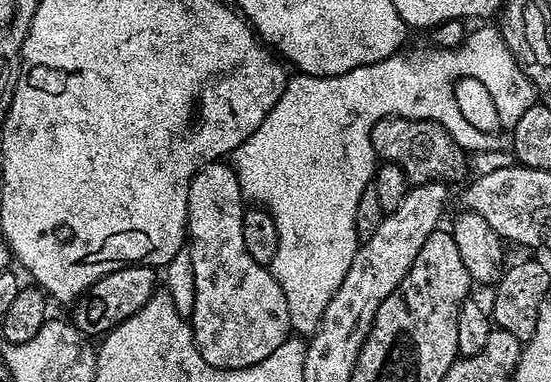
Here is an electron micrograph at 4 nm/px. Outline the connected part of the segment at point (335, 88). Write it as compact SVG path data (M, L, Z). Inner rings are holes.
M438 50L431 54L431 56L428 54L404 55L404 52L397 52L388 58L383 58L380 62L359 66L350 72L335 74L329 78L317 78L314 74L305 74L303 72L296 72L293 73L293 75L293 78L291 75L291 77L285 81L282 96L278 96L278 104L274 104L274 108L270 108L266 120L262 120L263 126L268 126L268 122L272 122L272 126L276 126L276 130L272 130L272 134L276 134L276 170L272 170L272 142L268 142L268 138L272 138L272 134L256 134L256 138L264 138L264 146L252 146L252 142L246 139L246 141L242 143L244 150L238 146L235 147L230 155L230 161L232 161L232 163L230 162L230 166L231 169L235 171L234 176L240 185L241 195L243 195L247 201L249 198L249 200L252 201L249 203L255 204L257 207L269 211L272 202L268 202L268 198L272 198L272 186L280 186L280 198L284 198L284 194L288 194L288 182L284 182L284 178L288 178L288 174L292 174L292 198L296 198L296 186L300 186L300 182L304 182L304 174L300 174L300 170L296 170L296 138L300 138L300 166L304 166L304 126L300 126L300 130L296 130L296 122L308 122L308 254L279 254L280 278L275 281L278 284L284 282L284 287L280 289L280 293L281 297L284 297L287 302L289 327L295 333L296 331L302 332L304 336L306 336L315 333L316 326L320 323L322 312L325 310L326 304L333 298L333 293L346 276L346 272L350 268L350 264L356 255L358 239L356 237L356 229L354 228L354 212L358 212L358 200L366 187L370 185L376 173L378 159L376 157L376 149L372 147L372 129L374 128L374 124L378 124L378 120L382 120L383 118L409 118L410 120L418 120L419 122L436 122L444 127L444 131L452 137L453 142L457 142L465 152L496 152L510 150L512 146L512 137L506 132L492 134L479 131L478 128L474 128L474 126L462 116L462 113L458 110L458 104L455 103L454 88L454 83L457 79L460 79L460 70L452 70L452 54L442 54ZM284 150L292 150L292 166L284 166Z

